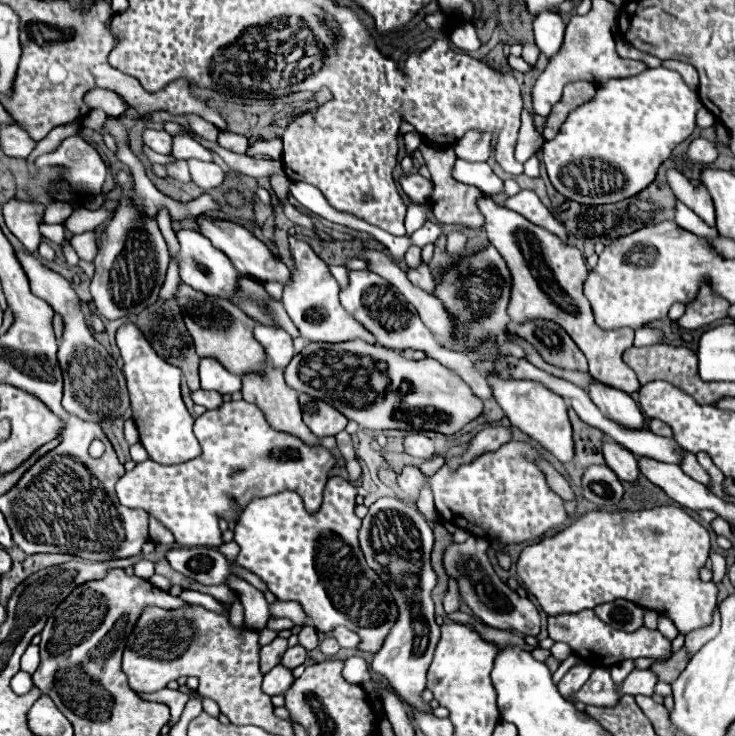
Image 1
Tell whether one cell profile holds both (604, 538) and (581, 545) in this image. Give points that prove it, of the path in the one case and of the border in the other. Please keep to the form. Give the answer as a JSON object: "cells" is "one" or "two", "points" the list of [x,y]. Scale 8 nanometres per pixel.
{"cells":"one","points":[[593,541]]}

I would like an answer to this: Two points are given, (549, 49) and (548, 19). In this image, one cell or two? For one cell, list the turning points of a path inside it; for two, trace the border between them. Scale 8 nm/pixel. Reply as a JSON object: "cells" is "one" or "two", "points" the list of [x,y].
{"cells":"one","points":[[547,34]]}

